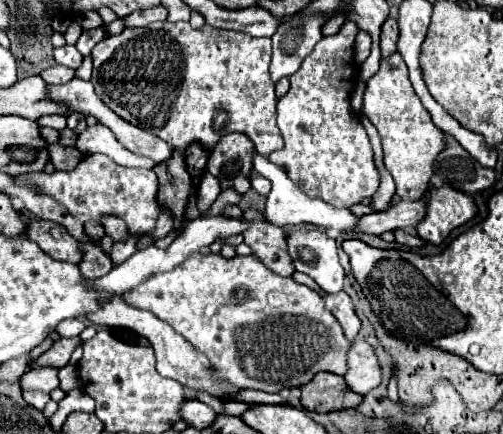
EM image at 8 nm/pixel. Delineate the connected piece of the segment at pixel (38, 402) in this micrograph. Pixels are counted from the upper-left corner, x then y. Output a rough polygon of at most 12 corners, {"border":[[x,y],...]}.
{"border":[[23,392],[33,408],[43,410],[51,400],[45,392]]}

